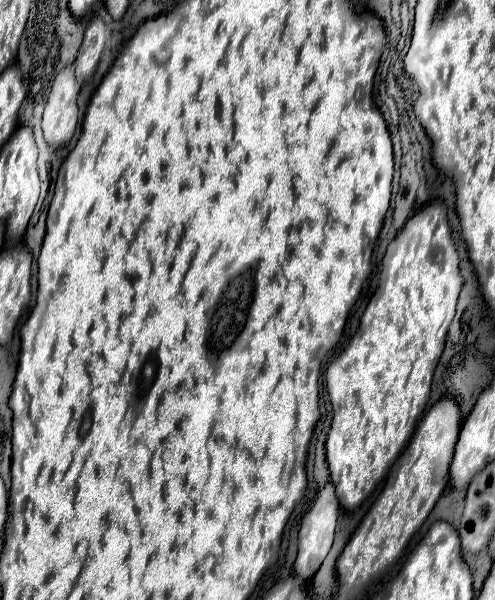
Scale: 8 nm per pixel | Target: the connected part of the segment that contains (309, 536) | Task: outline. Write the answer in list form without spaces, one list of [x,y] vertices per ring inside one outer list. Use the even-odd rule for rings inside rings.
[[[329,482],[323,490],[319,490],[315,504],[301,522],[299,554],[293,566],[297,578],[307,582],[319,570],[319,566],[331,550],[337,518],[339,502],[335,496],[335,486]]]

